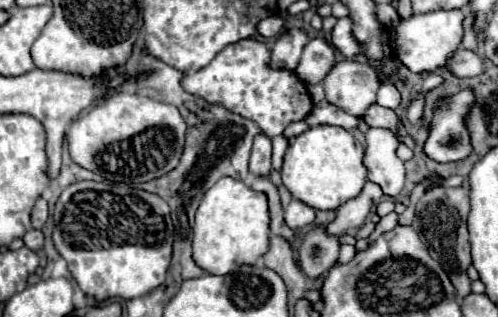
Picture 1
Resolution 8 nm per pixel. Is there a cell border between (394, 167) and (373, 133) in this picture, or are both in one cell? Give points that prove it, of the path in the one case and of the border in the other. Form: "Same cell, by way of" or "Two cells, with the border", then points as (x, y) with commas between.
Same cell, by way of (376, 152)

